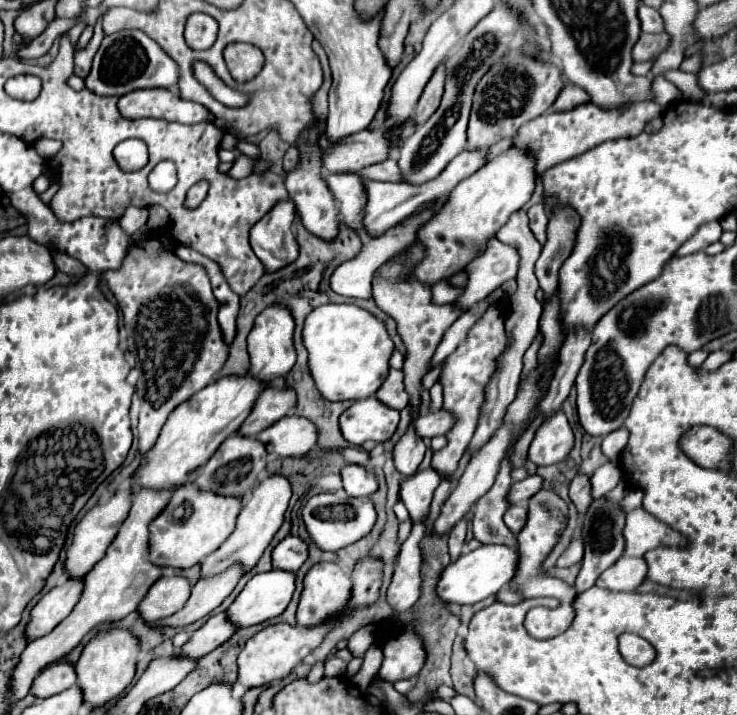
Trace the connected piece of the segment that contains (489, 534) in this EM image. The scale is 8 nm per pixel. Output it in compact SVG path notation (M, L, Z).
M515 442L507 448L505 458L501 460L501 468L497 472L495 484L483 498L477 500L477 504L473 508L473 514L475 514L473 532L481 544L505 544L511 548L517 546L515 534L503 522L503 514L509 508L509 502L505 500L505 496L509 494L509 488L513 484L513 480L511 480L513 448L515 448Z

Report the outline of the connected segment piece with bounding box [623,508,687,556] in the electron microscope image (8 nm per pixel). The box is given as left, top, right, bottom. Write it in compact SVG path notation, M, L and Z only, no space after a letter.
M635 508L627 514L625 524L625 554L627 556L643 556L645 552L659 546L685 546L685 536L681 532L669 528L643 508Z

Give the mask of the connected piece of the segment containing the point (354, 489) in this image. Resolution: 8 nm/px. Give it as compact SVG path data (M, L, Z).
M349 464L341 470L343 476L343 488L349 496L359 498L359 496L371 496L377 490L377 480L375 476L365 470L363 466L357 464Z

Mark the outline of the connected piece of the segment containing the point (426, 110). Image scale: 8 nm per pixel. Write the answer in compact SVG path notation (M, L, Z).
M443 64L437 68L437 72L433 74L433 78L429 80L429 84L425 86L419 102L417 102L417 108L415 108L415 118L413 122L417 126L421 126L437 108L439 108L439 102L441 102L441 92L443 92L443 84L445 84L445 70L443 70Z

